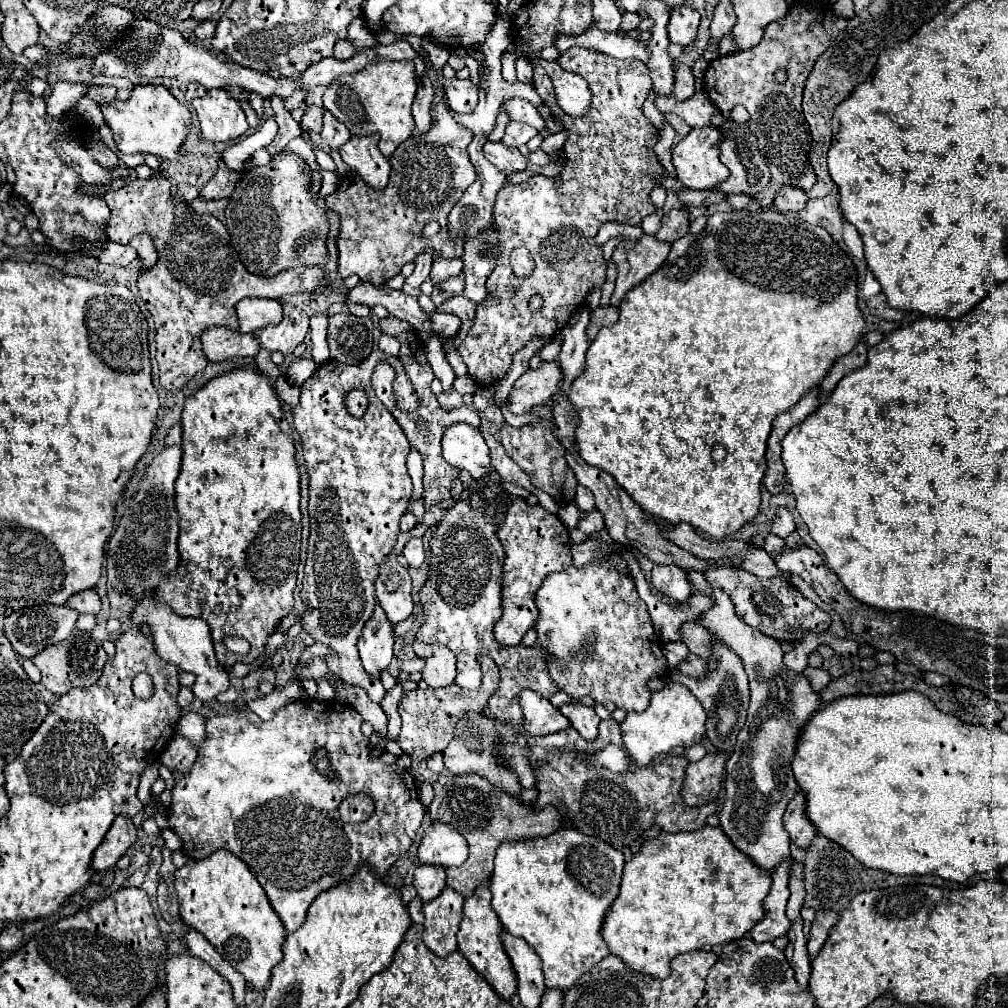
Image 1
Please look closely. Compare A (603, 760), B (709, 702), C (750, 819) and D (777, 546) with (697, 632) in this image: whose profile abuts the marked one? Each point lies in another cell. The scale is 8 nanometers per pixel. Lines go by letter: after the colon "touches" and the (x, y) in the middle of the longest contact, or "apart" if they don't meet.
A: apart
B: touches (712, 651)
C: touches (704, 628)
D: apart

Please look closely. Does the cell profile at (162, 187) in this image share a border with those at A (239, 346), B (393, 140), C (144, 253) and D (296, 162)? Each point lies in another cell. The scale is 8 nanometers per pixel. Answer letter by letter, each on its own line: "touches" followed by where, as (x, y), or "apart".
A: touches (206, 329)
B: apart
C: touches (153, 245)
D: touches (259, 274)

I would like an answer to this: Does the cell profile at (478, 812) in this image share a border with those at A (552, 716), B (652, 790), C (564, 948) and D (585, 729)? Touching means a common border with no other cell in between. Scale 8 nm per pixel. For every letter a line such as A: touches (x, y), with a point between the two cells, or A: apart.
A: apart
B: touches (551, 807)
C: touches (515, 840)
D: apart

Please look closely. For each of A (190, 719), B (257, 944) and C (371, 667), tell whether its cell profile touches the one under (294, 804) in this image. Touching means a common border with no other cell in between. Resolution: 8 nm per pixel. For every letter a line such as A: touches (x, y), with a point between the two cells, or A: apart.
A: touches (206, 732)
B: touches (254, 876)
C: apart

